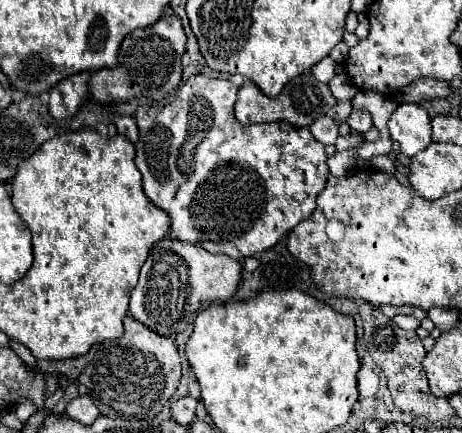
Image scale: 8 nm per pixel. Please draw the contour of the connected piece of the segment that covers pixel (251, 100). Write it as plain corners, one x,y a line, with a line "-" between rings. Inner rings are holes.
305,72
305,74
297,76
295,80
291,80
277,98
265,96
253,82
245,80
239,94
237,94
235,118
245,126
261,124
261,122
281,122
281,120
289,122
293,126
309,126
313,120
329,114
333,104
335,104
335,98
331,96
329,86
315,80
315,76
311,72

